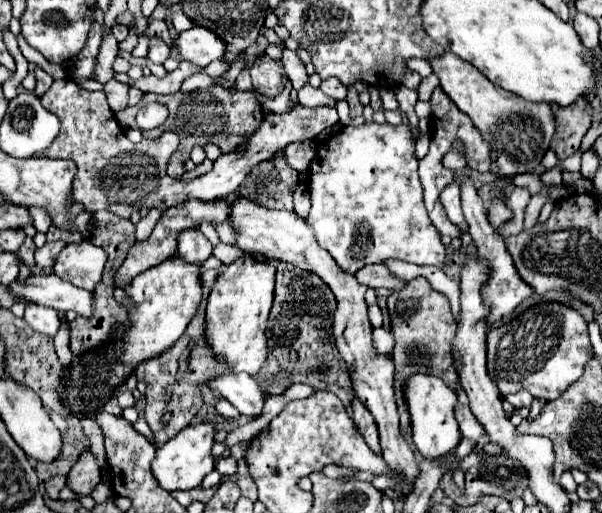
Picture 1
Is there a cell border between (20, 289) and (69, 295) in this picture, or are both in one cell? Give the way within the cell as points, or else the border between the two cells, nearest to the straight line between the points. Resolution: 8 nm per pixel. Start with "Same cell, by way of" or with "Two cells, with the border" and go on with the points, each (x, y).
Same cell, by way of (45, 293)

